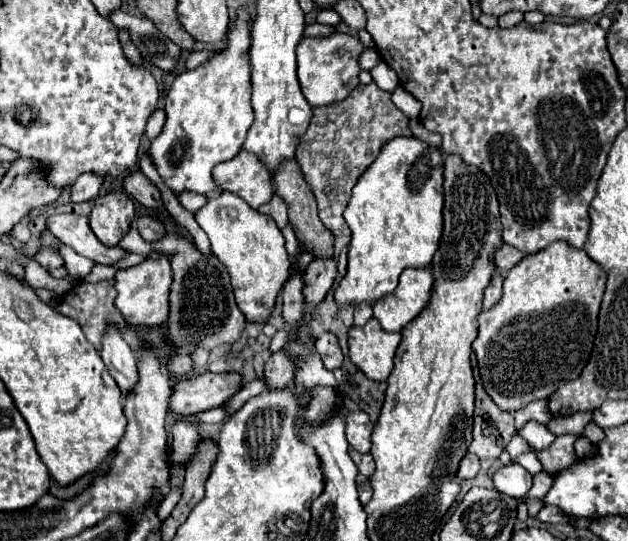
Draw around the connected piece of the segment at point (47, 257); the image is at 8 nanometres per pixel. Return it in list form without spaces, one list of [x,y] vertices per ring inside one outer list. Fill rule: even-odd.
[[[40,249],[34,259],[44,267],[44,269],[56,269],[56,267],[62,267],[64,261],[62,257],[56,253],[56,251],[50,251],[50,249]]]

